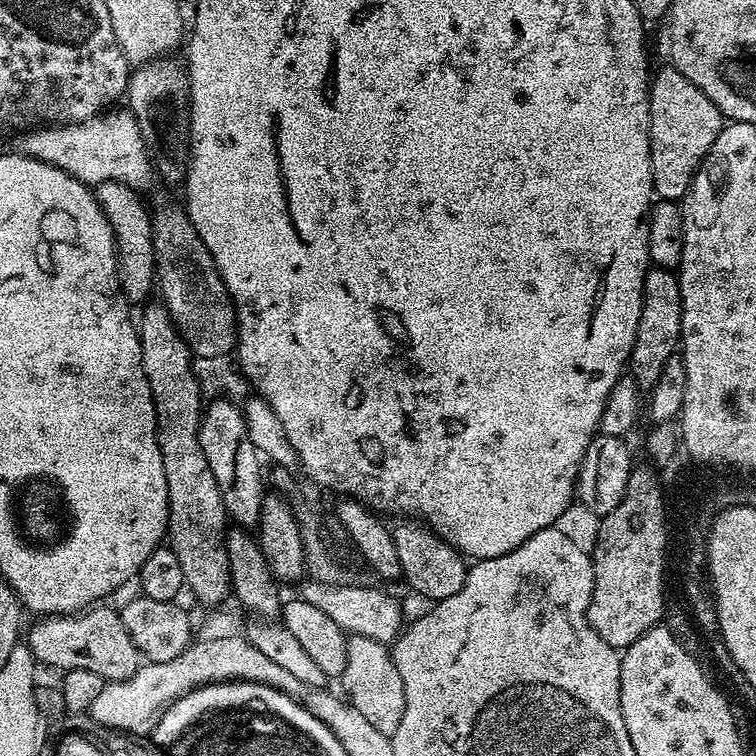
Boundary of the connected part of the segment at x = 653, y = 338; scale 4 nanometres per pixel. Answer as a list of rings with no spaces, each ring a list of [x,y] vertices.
[[[649,267],[644,276],[642,314],[638,318],[638,330],[627,362],[630,374],[641,390],[651,390],[655,386],[661,377],[662,368],[666,366],[666,360],[678,352],[681,330],[682,294],[679,275],[670,268]]]

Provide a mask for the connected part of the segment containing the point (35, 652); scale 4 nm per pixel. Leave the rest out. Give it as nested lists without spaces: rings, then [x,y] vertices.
[[[89,606],[81,611],[58,616],[46,616],[37,619],[32,629],[27,629],[26,644],[32,651],[31,659],[37,665],[49,664],[64,672],[70,670],[90,670],[93,674],[102,674],[106,682],[128,680],[142,667],[142,657],[134,646],[122,618],[114,607]]]

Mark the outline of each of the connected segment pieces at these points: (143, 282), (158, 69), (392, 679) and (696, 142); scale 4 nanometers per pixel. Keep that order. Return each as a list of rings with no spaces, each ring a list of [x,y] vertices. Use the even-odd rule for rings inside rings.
[[[111,182],[101,184],[95,189],[96,201],[104,211],[104,217],[110,222],[112,233],[116,239],[116,255],[120,274],[120,289],[129,302],[144,302],[153,295],[156,284],[156,259],[154,258],[154,242],[152,241],[152,221],[149,209],[140,205],[139,195],[126,194],[122,184]]]
[[[173,58],[152,60],[139,65],[129,75],[126,93],[126,107],[134,114],[138,130],[144,136],[149,149],[164,152],[176,144],[176,136],[187,137],[190,119],[188,98],[188,69]]]
[[[349,635],[344,649],[343,695],[374,730],[392,737],[402,722],[402,710],[406,706],[406,694],[402,690],[402,678],[392,662],[392,653],[385,645],[365,636]]]
[[[676,68],[655,69],[648,89],[650,114],[650,162],[652,163],[652,190],[661,200],[683,201],[692,178],[704,156],[714,146],[714,138],[724,129],[726,120],[718,106],[683,76]]]

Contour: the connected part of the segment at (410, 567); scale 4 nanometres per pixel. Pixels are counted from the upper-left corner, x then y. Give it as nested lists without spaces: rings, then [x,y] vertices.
[[[400,522],[391,529],[394,547],[398,552],[398,561],[401,562],[401,577],[403,582],[409,584],[420,596],[425,596],[428,602],[439,602],[450,598],[450,594],[458,594],[468,577],[469,565],[465,557],[461,556],[456,549],[451,548],[444,539],[434,535],[431,528],[420,522]]]

